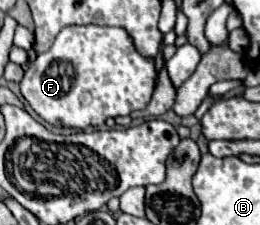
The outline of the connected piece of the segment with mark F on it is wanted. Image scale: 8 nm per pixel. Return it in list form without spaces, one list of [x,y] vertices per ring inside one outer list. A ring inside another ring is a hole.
[[[66,26],[56,36],[52,48],[44,54],[38,54],[32,66],[24,72],[20,90],[36,114],[46,122],[54,126],[88,128],[102,126],[110,116],[128,116],[134,110],[144,110],[154,92],[156,78],[158,72],[154,58],[144,58],[136,46],[132,46],[132,38],[128,38],[126,30],[110,26]]]

